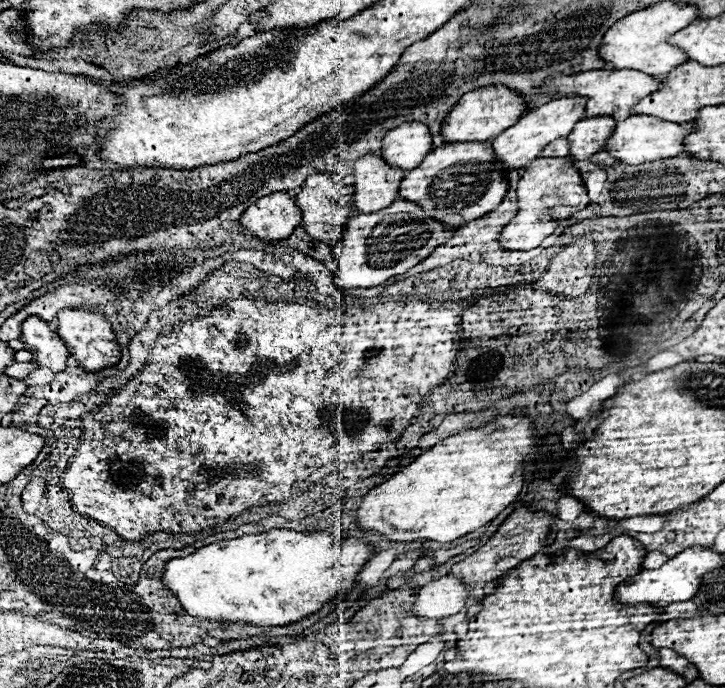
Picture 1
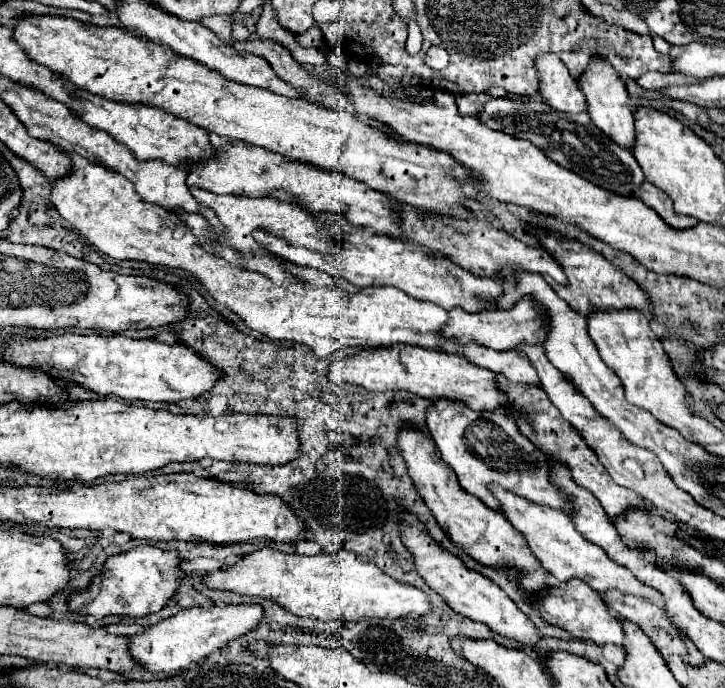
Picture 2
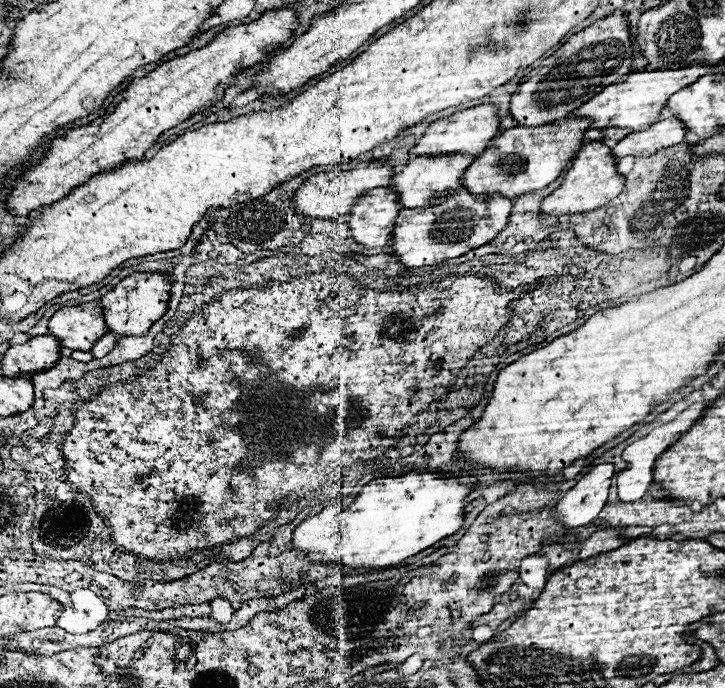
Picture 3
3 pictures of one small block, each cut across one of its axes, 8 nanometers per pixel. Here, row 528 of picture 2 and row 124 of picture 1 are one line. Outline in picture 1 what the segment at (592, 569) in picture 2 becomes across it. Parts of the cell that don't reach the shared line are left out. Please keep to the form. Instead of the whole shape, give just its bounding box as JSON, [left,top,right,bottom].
[492,96,584,170]

